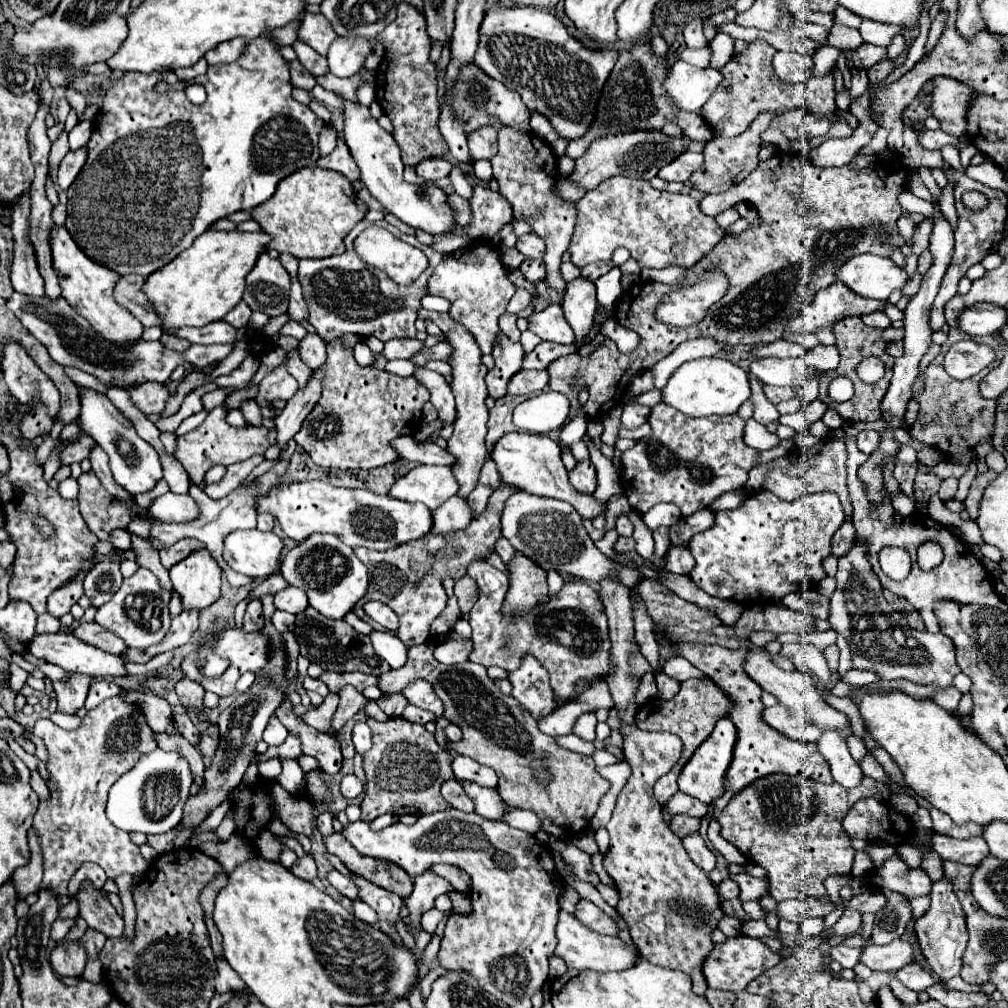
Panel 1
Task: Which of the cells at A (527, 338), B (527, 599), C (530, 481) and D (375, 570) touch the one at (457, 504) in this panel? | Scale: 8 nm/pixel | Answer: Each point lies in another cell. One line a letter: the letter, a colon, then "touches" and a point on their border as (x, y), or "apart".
A: apart
B: apart
C: apart
D: touches (455, 531)

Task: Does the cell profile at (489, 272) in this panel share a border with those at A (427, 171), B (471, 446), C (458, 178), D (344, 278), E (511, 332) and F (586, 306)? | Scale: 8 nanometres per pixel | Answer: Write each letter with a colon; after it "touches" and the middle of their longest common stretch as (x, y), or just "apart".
A: apart
B: touches (467, 330)
C: apart
D: touches (432, 272)
E: touches (498, 323)
F: apart

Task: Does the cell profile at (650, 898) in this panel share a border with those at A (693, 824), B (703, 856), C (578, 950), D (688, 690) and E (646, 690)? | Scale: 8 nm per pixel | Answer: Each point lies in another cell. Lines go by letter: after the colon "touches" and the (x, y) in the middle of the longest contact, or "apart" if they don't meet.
A: touches (674, 832)
B: touches (691, 858)
C: touches (636, 950)
D: touches (674, 766)
E: touches (635, 693)

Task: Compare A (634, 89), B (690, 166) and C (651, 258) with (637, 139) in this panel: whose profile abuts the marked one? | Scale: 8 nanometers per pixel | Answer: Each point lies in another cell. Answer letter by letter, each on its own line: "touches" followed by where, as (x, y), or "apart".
A: touches (615, 133)
B: touches (671, 161)
C: touches (621, 176)

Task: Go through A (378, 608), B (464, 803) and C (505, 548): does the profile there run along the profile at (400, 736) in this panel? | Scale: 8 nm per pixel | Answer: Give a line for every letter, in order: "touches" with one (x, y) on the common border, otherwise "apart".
A: apart
B: touches (441, 793)
C: apart

